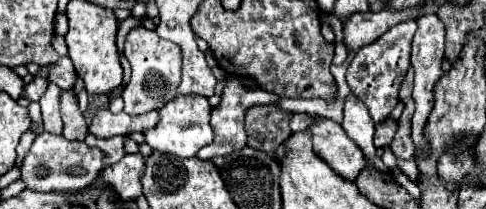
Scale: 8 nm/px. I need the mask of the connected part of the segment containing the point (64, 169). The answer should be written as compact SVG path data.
M42 133L34 139L30 151L26 153L20 171L22 181L30 191L70 191L70 189L82 189L90 185L98 173L104 169L104 153L100 149L88 147L84 141L68 141L62 135Z

